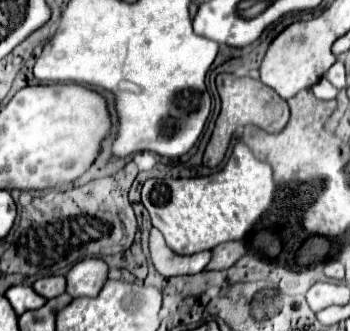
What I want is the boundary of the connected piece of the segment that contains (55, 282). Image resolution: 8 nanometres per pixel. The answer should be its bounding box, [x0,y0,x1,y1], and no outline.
[32,276,66,298]

